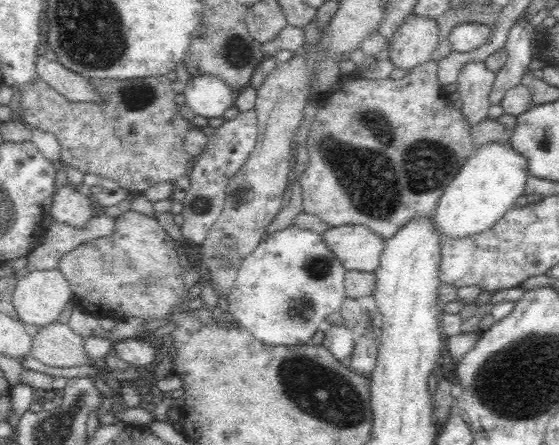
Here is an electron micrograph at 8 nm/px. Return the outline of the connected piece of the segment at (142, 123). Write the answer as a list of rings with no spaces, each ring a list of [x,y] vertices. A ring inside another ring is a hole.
[[[168,76],[96,82],[100,104],[70,102],[42,78],[34,84],[20,84],[16,86],[22,102],[18,118],[28,128],[54,134],[62,146],[64,164],[84,174],[112,178],[130,194],[146,192],[158,182],[174,182],[180,176],[188,176],[194,158],[184,150],[184,140],[192,128],[184,118],[184,108],[176,102]]]

